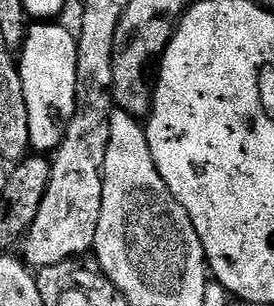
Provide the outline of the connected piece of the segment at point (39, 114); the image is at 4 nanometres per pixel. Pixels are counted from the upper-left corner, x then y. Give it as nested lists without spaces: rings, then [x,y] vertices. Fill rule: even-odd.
[[[31,24],[27,27],[27,37],[23,39],[21,53],[23,59],[18,59],[19,75],[23,81],[25,104],[29,112],[29,140],[31,150],[47,156],[58,150],[63,143],[69,120],[77,104],[77,48],[79,47],[76,35],[71,34],[59,24]]]

